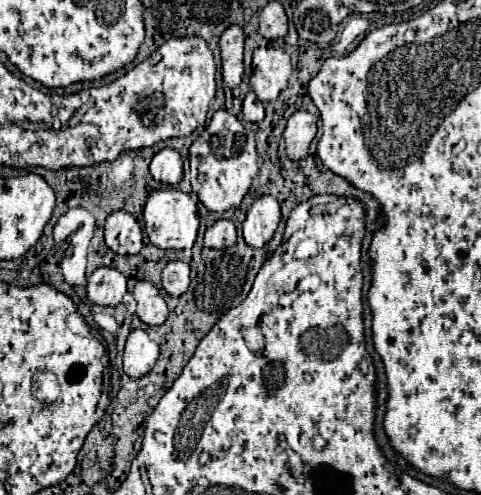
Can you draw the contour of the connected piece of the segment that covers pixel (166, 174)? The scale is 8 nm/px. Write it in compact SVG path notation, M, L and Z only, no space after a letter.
M161 149L153 155L151 175L163 185L177 185L183 179L183 161L175 149Z

